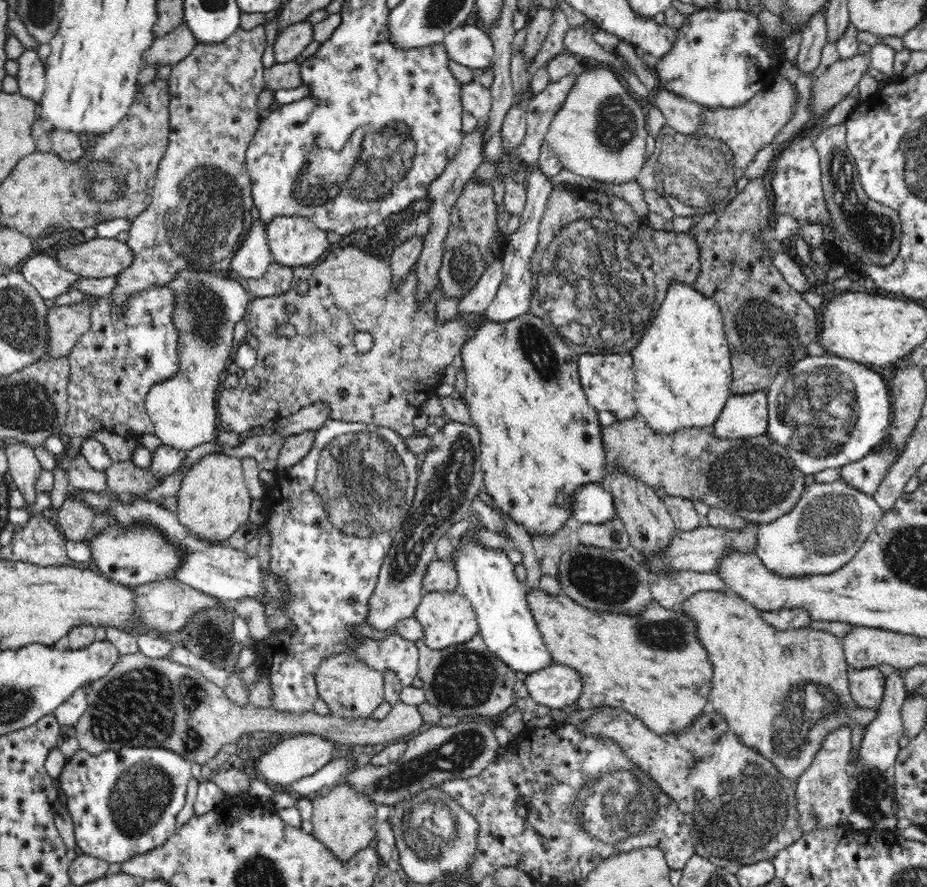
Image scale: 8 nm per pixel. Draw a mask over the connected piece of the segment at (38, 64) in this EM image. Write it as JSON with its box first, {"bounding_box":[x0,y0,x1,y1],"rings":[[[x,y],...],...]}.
{"bounding_box":[15,49,46,105],"rings":[[[25,49],[16,62],[19,70],[15,78],[18,81],[20,95],[40,105],[44,96],[46,78],[45,66],[38,53],[34,49]]]}

